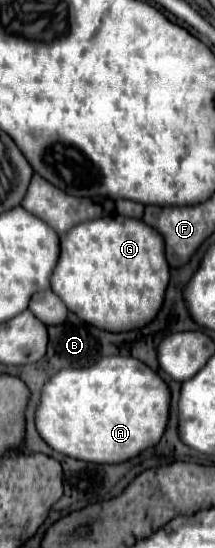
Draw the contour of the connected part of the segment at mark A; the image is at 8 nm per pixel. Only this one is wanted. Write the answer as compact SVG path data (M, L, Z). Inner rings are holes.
M111 355L89 367L61 369L49 377L35 411L41 439L55 451L89 461L121 463L153 447L167 425L169 387L145 363L133 357Z

